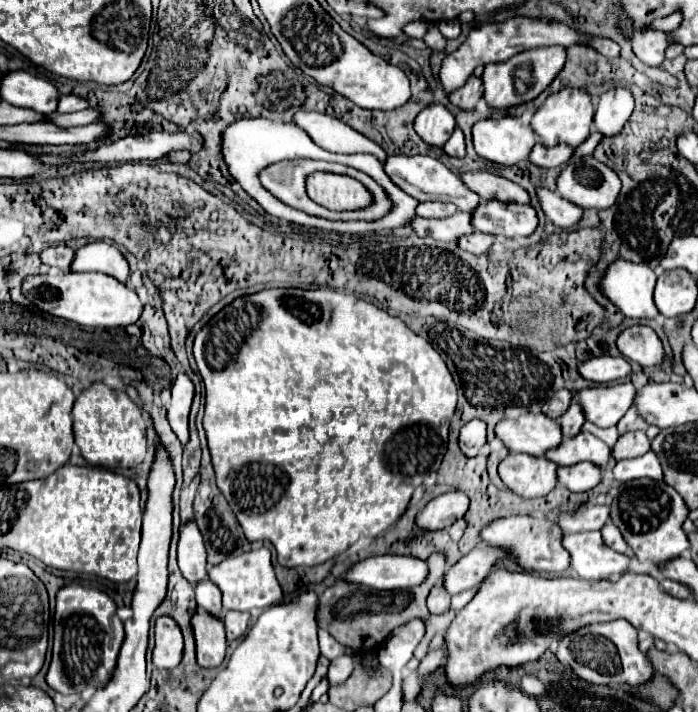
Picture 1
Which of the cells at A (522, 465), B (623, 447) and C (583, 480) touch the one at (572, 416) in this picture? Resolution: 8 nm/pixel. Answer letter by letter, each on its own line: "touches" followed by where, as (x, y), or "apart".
A: apart
B: apart
C: apart

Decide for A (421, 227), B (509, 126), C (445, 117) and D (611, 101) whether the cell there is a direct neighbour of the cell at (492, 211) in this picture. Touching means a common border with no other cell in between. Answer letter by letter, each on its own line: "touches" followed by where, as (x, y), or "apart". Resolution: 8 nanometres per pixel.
A: touches (472, 222)
B: apart
C: apart
D: apart

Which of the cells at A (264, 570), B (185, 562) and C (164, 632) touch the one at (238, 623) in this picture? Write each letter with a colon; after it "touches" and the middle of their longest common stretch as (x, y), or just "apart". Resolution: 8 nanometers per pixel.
A: touches (239, 610)
B: apart
C: apart

